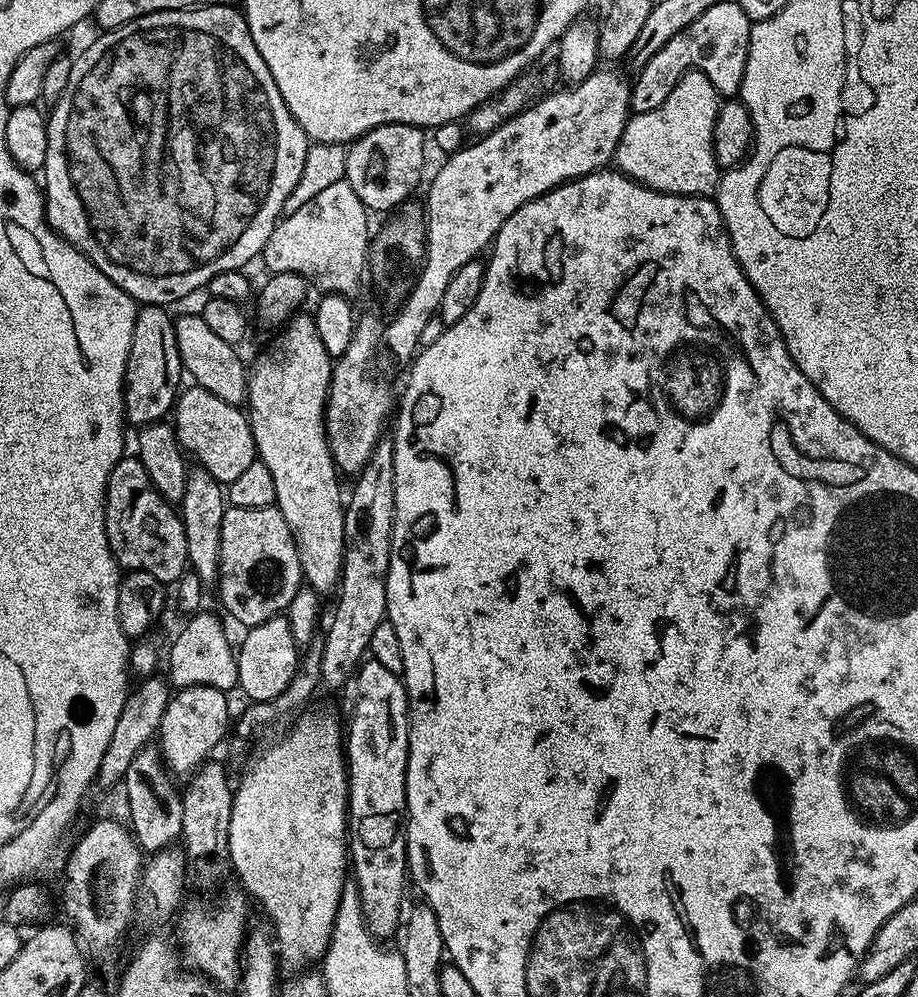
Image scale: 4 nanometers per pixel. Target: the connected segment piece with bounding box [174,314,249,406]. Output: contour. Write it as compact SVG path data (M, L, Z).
M180 314L175 317L174 323L178 354L185 373L189 377L192 375L191 383L195 387L210 390L210 394L222 398L222 402L230 402L237 406L243 405L248 390L249 369L246 364L244 368L243 362L240 361L240 356L236 353L239 351L233 345L222 342L222 338L218 338L211 332L210 326L206 326L203 315Z

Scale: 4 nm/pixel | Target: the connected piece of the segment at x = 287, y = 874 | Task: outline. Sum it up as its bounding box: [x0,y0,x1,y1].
[228,710,350,974]

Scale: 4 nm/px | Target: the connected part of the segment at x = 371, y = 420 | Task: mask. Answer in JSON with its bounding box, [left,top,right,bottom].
[324,315,394,474]

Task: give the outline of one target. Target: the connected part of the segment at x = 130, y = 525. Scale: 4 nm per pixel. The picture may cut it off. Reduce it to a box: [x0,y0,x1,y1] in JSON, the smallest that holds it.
[104,455,189,586]

